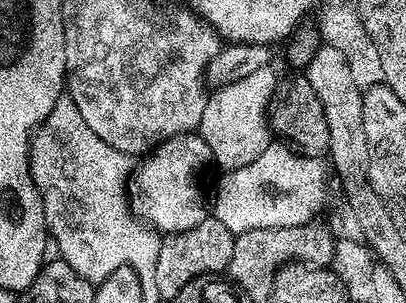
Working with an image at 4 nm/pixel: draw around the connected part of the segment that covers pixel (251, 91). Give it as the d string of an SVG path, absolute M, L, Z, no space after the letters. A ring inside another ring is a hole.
M270 66L260 68L244 79L235 79L226 86L219 86L207 97L204 116L200 120L197 133L201 134L211 149L215 163L222 165L223 171L243 168L256 160L272 141L272 131L268 121L270 100L274 96L276 77Z

